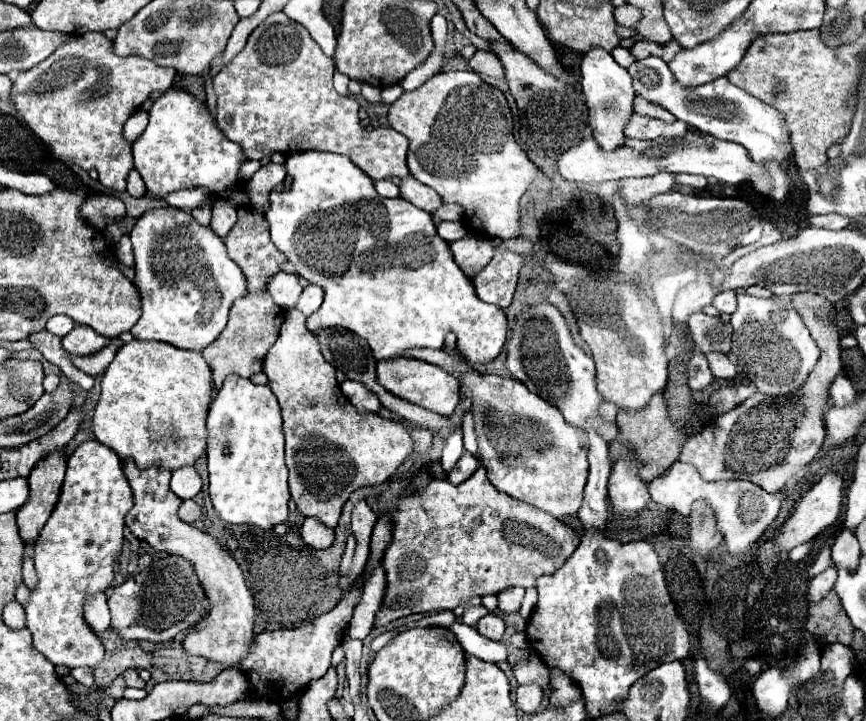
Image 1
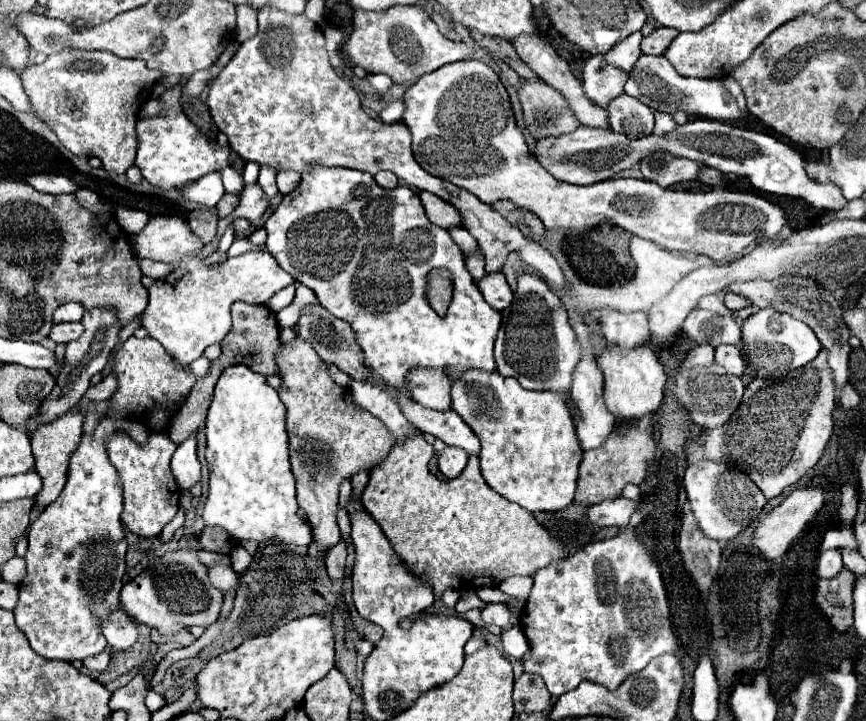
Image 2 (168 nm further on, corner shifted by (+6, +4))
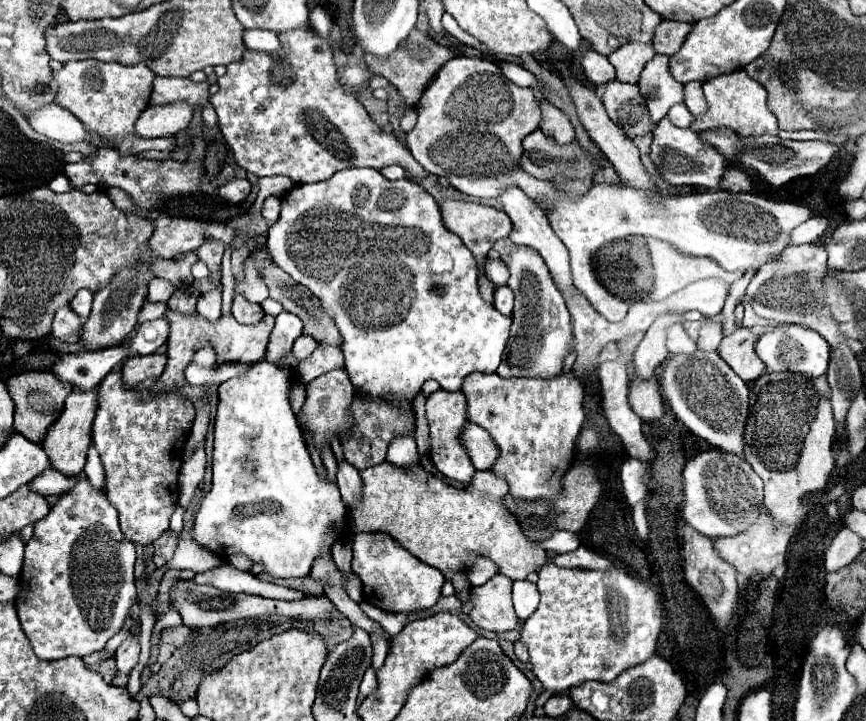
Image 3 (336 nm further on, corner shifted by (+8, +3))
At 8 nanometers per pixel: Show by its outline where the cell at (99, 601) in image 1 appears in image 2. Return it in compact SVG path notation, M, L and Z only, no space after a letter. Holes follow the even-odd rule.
M114 610L104 618L102 634L108 640L110 650L126 650L130 648L138 638L138 624L126 616L124 610Z

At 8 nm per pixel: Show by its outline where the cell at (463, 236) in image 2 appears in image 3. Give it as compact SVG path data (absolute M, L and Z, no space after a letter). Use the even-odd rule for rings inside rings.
M486 261L486 277L496 285L506 285L508 283L508 267L504 265L504 261Z

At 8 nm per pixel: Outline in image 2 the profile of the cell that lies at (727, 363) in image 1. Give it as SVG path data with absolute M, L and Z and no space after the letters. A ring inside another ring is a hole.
M728 344L726 346L718 346L716 354L714 354L714 362L724 366L734 376L742 376L744 362L742 362L738 346L728 346Z

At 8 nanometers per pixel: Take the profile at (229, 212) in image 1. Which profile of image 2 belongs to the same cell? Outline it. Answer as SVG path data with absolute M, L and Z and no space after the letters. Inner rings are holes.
M224 194L222 200L216 204L216 212L218 212L218 218L226 218L228 214L232 214L232 210L238 206L238 196L232 196L232 194Z

